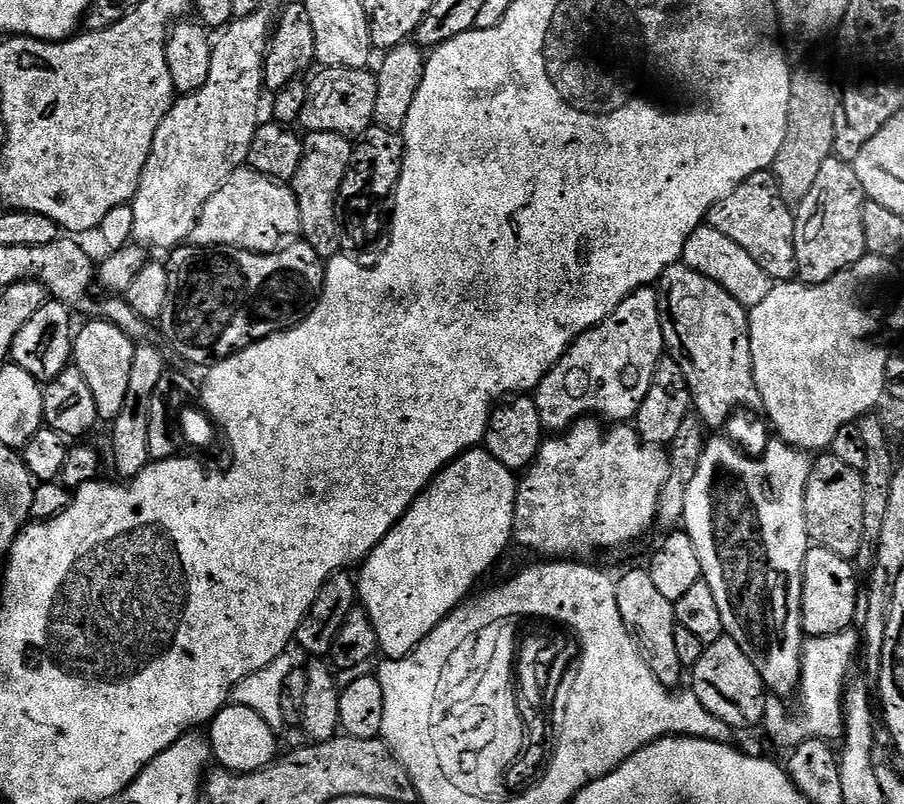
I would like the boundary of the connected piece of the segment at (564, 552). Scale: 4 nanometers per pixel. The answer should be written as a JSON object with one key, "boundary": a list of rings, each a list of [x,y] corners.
{"boundary":[[[585,418],[576,421],[567,432],[553,435],[545,439],[540,445],[536,460],[519,477],[516,490],[516,513],[514,514],[514,526],[512,534],[515,543],[521,544],[524,548],[529,548],[532,552],[537,552],[540,558],[588,558],[591,552],[608,552],[611,548],[616,548],[619,544],[624,544],[627,540],[636,540],[648,527],[653,527],[656,518],[656,509],[660,507],[660,495],[662,486],[668,477],[668,457],[663,447],[655,444],[646,444],[640,439],[635,427],[632,426],[612,426],[609,432],[604,432],[605,425],[596,418]]]}

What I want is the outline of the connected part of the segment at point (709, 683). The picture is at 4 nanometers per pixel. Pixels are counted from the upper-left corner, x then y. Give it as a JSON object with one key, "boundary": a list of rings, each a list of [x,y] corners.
{"boundary":[[[726,634],[718,642],[707,645],[704,653],[696,660],[696,669],[692,672],[694,691],[698,702],[710,710],[729,729],[752,728],[764,719],[764,702],[766,689],[760,679],[760,671],[752,664],[752,657]]]}

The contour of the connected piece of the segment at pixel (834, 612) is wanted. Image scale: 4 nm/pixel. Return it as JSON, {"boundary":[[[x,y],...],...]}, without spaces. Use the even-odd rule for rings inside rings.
{"boundary":[[[809,547],[804,563],[804,589],[802,590],[802,622],[804,635],[829,636],[849,631],[855,618],[855,600],[858,572],[853,561],[844,560],[825,548]]]}

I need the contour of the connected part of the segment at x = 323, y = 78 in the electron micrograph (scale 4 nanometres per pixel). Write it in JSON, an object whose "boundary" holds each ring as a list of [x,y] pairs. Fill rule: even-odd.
{"boundary":[[[326,68],[307,81],[306,106],[298,121],[305,133],[329,132],[349,138],[361,136],[374,124],[374,105],[378,102],[378,82],[375,71],[368,68]]]}

